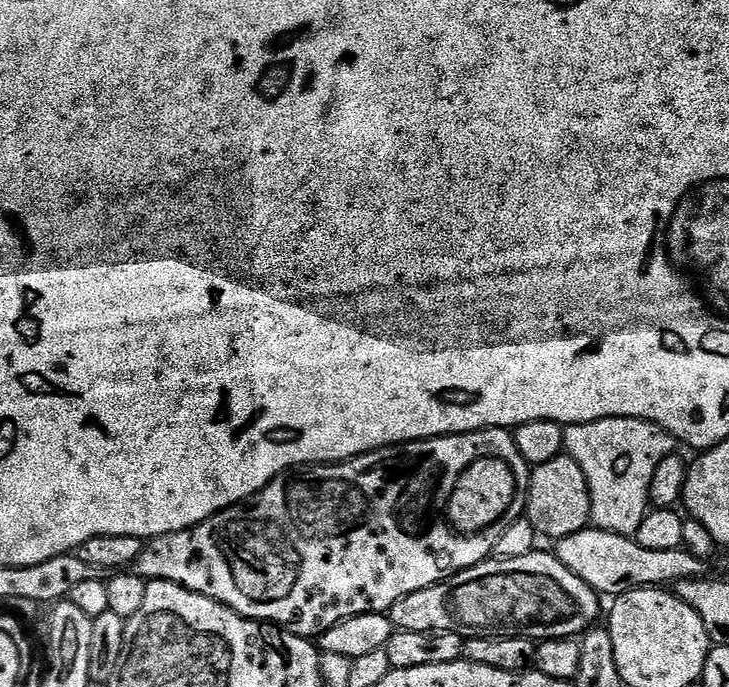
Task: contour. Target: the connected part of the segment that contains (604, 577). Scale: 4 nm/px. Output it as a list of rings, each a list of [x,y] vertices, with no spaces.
[[[589,526],[578,534],[570,534],[566,538],[555,541],[554,555],[560,559],[562,566],[566,566],[571,572],[578,574],[578,578],[582,578],[582,582],[586,582],[604,598],[625,596],[627,592],[633,592],[636,588],[674,586],[680,580],[695,580],[705,575],[705,561],[683,546],[674,550],[646,550],[633,537],[604,532],[595,526]]]

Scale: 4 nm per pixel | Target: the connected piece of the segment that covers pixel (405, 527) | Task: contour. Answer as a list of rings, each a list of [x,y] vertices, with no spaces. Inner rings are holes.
[[[480,428],[477,432],[457,432],[454,436],[431,436],[429,440],[409,440],[403,446],[380,448],[376,452],[367,452],[365,456],[354,456],[350,460],[341,460],[339,464],[313,464],[311,466],[297,466],[280,476],[274,477],[257,496],[244,501],[243,504],[235,504],[227,508],[225,512],[203,520],[201,524],[195,524],[181,532],[171,532],[161,536],[151,537],[145,543],[140,559],[136,561],[134,568],[145,580],[169,580],[178,586],[182,586],[191,592],[202,594],[211,600],[226,605],[240,616],[248,620],[258,620],[266,624],[275,624],[277,628],[283,628],[285,632],[292,632],[296,636],[305,638],[318,638],[330,626],[342,622],[346,618],[354,618],[358,614],[370,614],[371,612],[391,613],[394,602],[406,598],[406,594],[414,594],[418,590],[426,590],[435,584],[441,584],[451,576],[457,576],[459,572],[465,572],[467,568],[473,568],[476,564],[482,564],[496,551],[498,538],[502,538],[504,524],[496,523],[487,531],[475,532],[472,535],[451,534],[444,540],[444,548],[412,548],[412,520],[416,524],[432,524],[436,520],[436,512],[443,513],[448,506],[455,484],[468,467],[480,459],[502,459],[514,472],[516,483],[516,497],[509,506],[507,519],[514,521],[521,519],[526,512],[526,500],[528,495],[528,478],[530,465],[524,461],[522,454],[518,454],[516,437],[506,428]]]

